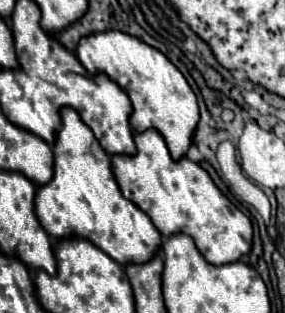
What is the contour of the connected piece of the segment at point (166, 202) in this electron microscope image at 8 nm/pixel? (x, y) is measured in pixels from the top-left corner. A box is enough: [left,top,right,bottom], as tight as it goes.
[111,129,253,265]

